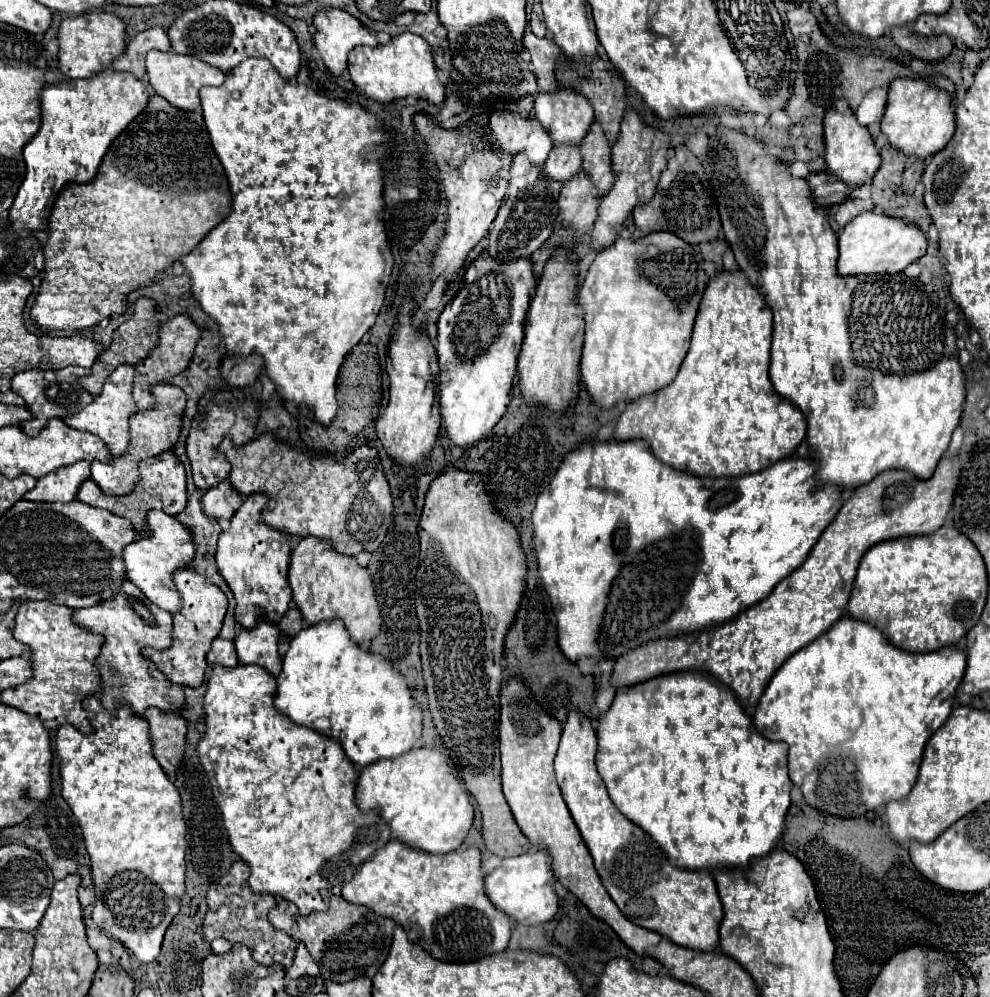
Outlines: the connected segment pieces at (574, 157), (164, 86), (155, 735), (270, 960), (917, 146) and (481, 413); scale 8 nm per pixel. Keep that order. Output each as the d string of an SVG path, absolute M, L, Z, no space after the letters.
M558 146L552 148L546 164L544 164L544 174L560 184L566 184L574 178L576 172L580 172L582 158L580 158L580 148L576 146Z
M150 50L146 56L146 70L148 70L148 82L154 88L154 92L180 110L198 110L200 108L200 96L198 96L200 88L202 86L220 86L226 78L222 70L204 64L202 60L198 60L194 56L176 54L174 50L168 50L168 52Z
M148 708L144 718L150 724L150 740L156 760L168 776L174 776L184 754L186 720L178 712L164 712L158 708Z
M238 860L232 864L232 868L216 882L208 886L206 902L208 910L204 916L204 938L210 942L214 938L226 938L230 942L240 942L252 950L252 956L258 964L282 964L288 968L294 958L296 940L292 940L288 934L278 932L270 926L266 914L276 906L276 898L272 894L254 894L250 892L246 880L250 876L250 868Z
M894 80L888 90L882 134L888 138L892 148L906 156L914 156L916 160L926 160L928 156L938 154L954 134L954 108L950 94L926 84L924 80Z
M482 254L466 270L460 292L438 318L436 352L440 364L438 402L442 428L448 440L464 450L486 438L506 412L534 286L530 260L492 262L492 258Z

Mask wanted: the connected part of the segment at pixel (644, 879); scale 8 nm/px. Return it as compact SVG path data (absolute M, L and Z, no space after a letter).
M572 710L562 730L554 768L562 796L568 802L576 826L580 826L582 840L590 850L604 888L632 924L658 932L684 948L700 952L716 950L722 904L712 876L700 870L670 866L650 836L620 814L620 810L610 802L606 786L596 770L596 750L598 742L590 720Z

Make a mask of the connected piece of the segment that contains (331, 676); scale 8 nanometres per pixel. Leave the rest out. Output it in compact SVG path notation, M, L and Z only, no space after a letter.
M340 620L320 622L316 626L302 628L300 634L290 642L288 652L284 654L282 672L278 674L276 682L278 688L274 696L274 706L292 722L304 724L319 732L321 728L326 728L324 733L327 733L327 720L330 720L328 736L336 738L342 744L346 756L358 768L364 768L384 758L398 758L406 754L416 746L422 734L422 710L412 698L404 676L398 674L382 656L368 654L354 646Z

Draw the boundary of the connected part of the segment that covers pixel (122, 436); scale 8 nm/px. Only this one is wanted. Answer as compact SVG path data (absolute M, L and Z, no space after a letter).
M118 366L104 382L102 386L102 394L98 394L88 406L84 406L84 410L80 410L80 414L62 418L70 428L76 430L84 430L90 434L96 434L100 440L104 440L104 444L108 446L110 454L120 456L126 450L128 444L128 418L138 410L134 400L132 400L132 376L134 376L134 368L132 366Z

